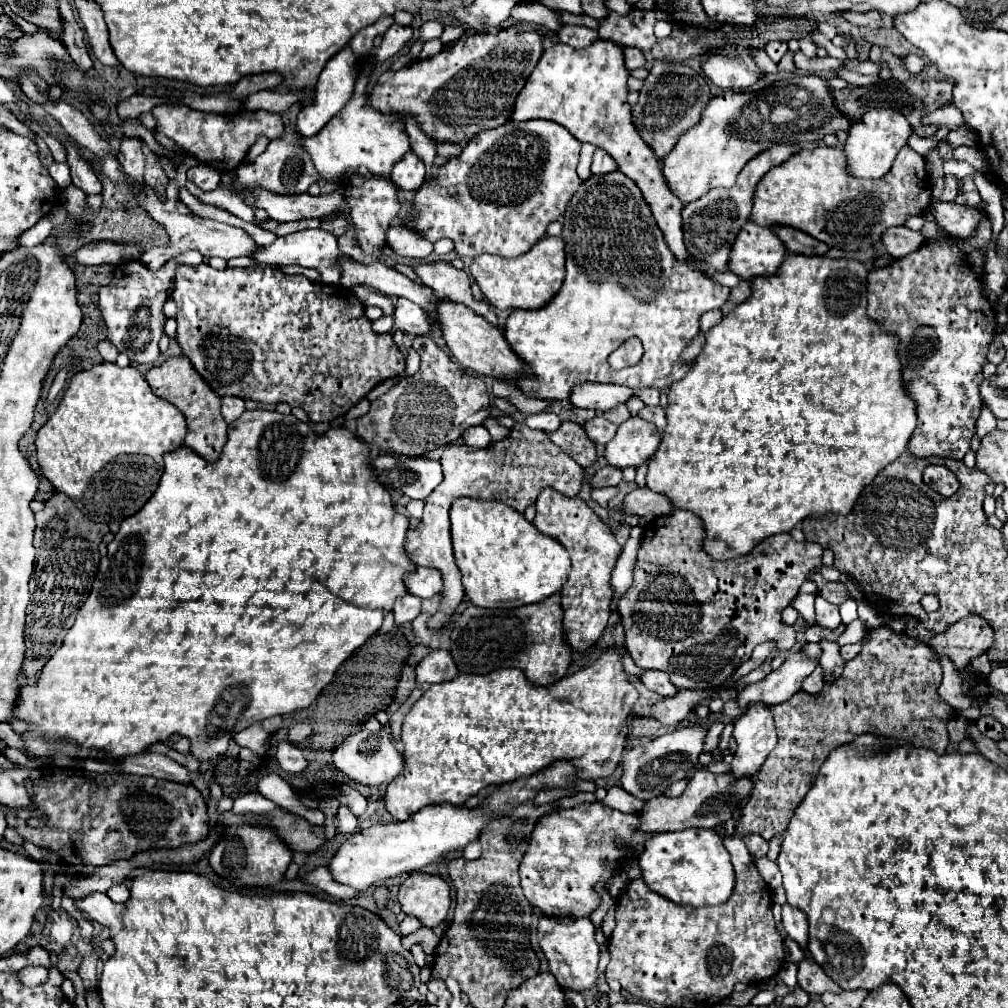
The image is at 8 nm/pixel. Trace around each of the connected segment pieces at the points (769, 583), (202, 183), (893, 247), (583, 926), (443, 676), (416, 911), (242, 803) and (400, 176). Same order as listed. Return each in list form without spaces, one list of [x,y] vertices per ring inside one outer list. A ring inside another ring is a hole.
[[[674,510],[646,524],[644,540],[638,550],[634,584],[618,604],[626,630],[626,650],[638,668],[662,670],[676,688],[714,688],[752,656],[758,644],[774,642],[780,652],[796,646],[796,628],[782,622],[782,610],[798,596],[800,586],[814,568],[822,566],[822,546],[796,542],[788,532],[764,538],[750,554],[736,560],[714,560],[704,550],[706,528],[702,518],[690,510]],[[652,608],[686,608],[686,618],[652,614]]]
[[[192,166],[188,170],[188,180],[200,190],[214,190],[220,182],[220,174],[216,170],[208,170],[208,166]]]
[[[900,226],[898,230],[888,230],[886,236],[882,236],[882,242],[890,256],[904,258],[906,254],[918,250],[924,242],[920,230],[910,230],[906,226]]]
[[[542,916],[538,924],[538,942],[548,958],[550,972],[558,978],[558,984],[562,988],[570,988],[576,992],[584,992],[594,988],[598,978],[598,944],[594,940],[594,924],[590,918],[574,918],[572,922],[560,922],[558,918]]]
[[[446,648],[432,650],[416,668],[418,686],[452,680],[456,676],[458,676],[458,668],[450,656],[450,650],[446,650]]]
[[[414,872],[398,888],[398,902],[408,916],[416,916],[424,926],[436,928],[450,908],[450,886],[438,874]]]
[[[248,792],[234,800],[231,811],[235,814],[244,814],[246,811],[255,811],[257,814],[263,814],[278,808],[276,804],[266,799],[260,793]]]
[[[408,152],[406,158],[394,166],[390,178],[400,190],[416,192],[424,184],[424,162],[414,152]]]

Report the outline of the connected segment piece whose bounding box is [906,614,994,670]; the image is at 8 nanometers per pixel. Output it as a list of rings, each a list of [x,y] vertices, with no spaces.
[[[970,614],[950,624],[944,632],[926,630],[926,626],[918,622],[908,628],[906,634],[930,644],[938,656],[946,654],[958,670],[964,668],[974,656],[986,652],[994,642],[994,628],[980,614]]]

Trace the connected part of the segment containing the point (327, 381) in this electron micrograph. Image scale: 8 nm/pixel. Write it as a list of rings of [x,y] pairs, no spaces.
[[[206,262],[198,264],[198,266],[178,266],[176,268],[176,276],[174,276],[174,292],[172,292],[172,298],[174,298],[176,306],[178,306],[178,314],[176,314],[176,322],[178,322],[176,340],[178,340],[180,348],[182,348],[182,352],[190,358],[190,362],[198,370],[198,374],[220,396],[232,394],[232,396],[252,398],[256,402],[268,402],[268,404],[288,402],[290,406],[304,408],[304,412],[308,414],[308,418],[312,422],[334,422],[336,418],[344,416],[358,400],[362,400],[376,384],[380,384],[380,382],[384,382],[388,378],[400,376],[404,372],[404,354],[394,344],[392,334],[388,334],[388,332],[386,334],[376,334],[372,330],[372,320],[364,314],[364,304],[348,288],[336,286],[336,294],[328,294],[326,290],[328,288],[324,284],[316,284],[316,282],[308,280],[302,274],[288,276],[288,274],[276,270],[276,268],[270,268],[270,266],[224,268],[224,270],[216,270],[216,268],[208,266]]]

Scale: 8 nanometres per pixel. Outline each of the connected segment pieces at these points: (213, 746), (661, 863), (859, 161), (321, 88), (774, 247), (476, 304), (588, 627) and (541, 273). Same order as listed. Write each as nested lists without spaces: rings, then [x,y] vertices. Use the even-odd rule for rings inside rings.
[[[246,410],[242,418],[228,426],[228,442],[216,462],[206,462],[188,446],[180,446],[164,454],[164,464],[162,480],[150,502],[146,502],[138,514],[126,518],[114,540],[108,544],[108,554],[102,558],[92,592],[82,604],[74,626],[68,630],[62,648],[46,662],[36,686],[24,686],[20,692],[20,702],[16,702],[12,714],[18,720],[32,724],[32,730],[22,734],[26,742],[24,754],[28,756],[46,758],[60,752],[72,758],[94,758],[98,752],[104,752],[112,758],[122,758],[128,754],[140,754],[152,742],[168,740],[172,732],[188,736],[192,740],[192,754],[200,760],[224,754],[236,732],[264,718],[308,708],[332,680],[338,666],[380,630],[384,616],[392,612],[396,596],[404,596],[408,592],[404,576],[416,570],[416,564],[404,550],[410,522],[394,510],[390,490],[378,482],[370,448],[346,426],[328,428],[324,434],[316,434],[294,414]],[[46,734],[52,740],[62,738],[68,744],[46,744],[42,742],[42,736]]]
[[[688,828],[680,832],[660,832],[652,836],[644,854],[638,856],[642,878],[650,890],[684,906],[716,906],[734,892],[734,866],[716,830]]]
[[[894,110],[866,112],[862,116],[862,122],[852,122],[848,132],[848,142],[844,146],[850,174],[854,174],[856,178],[882,178],[890,170],[900,148],[908,144],[910,134],[912,134],[912,128],[900,112],[894,112]]]
[[[346,46],[342,52],[338,52],[322,70],[318,84],[316,84],[316,92],[314,92],[314,102],[312,106],[306,106],[300,110],[298,118],[296,118],[296,130],[300,136],[314,136],[318,134],[332,116],[336,116],[342,106],[346,106],[346,102],[352,98],[354,94],[355,80],[358,76],[358,66],[356,66],[356,56],[350,50],[350,46]]]
[[[748,222],[730,252],[730,270],[740,278],[770,276],[778,270],[786,254],[780,238],[768,228]]]
[[[438,260],[438,262],[430,262],[430,264],[416,264],[412,268],[426,286],[436,290],[438,298],[448,298],[452,302],[460,302],[460,304],[472,308],[476,314],[484,317],[492,325],[498,325],[498,318],[494,311],[485,302],[474,300],[472,292],[470,292],[470,280],[464,270],[454,268],[446,260]]]
[[[546,486],[540,490],[536,500],[534,526],[546,536],[554,536],[570,554],[572,570],[566,584],[562,586],[562,608],[564,608],[564,630],[566,640],[576,652],[588,650],[604,632],[610,620],[610,572],[620,554],[620,544],[616,542],[608,524],[578,496],[566,498],[558,490]]]
[[[544,236],[528,252],[516,258],[480,254],[478,258],[472,260],[468,272],[474,276],[488,302],[498,310],[540,308],[560,290],[564,282],[564,240]]]

